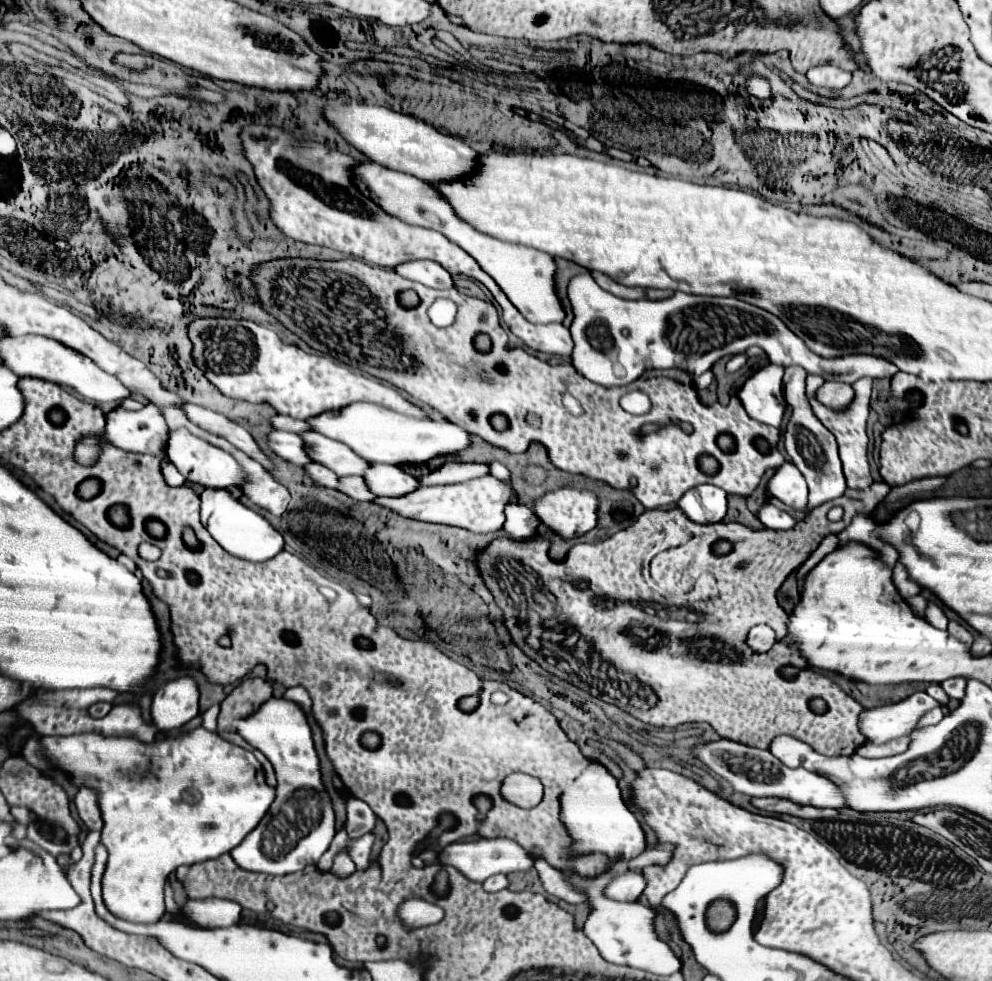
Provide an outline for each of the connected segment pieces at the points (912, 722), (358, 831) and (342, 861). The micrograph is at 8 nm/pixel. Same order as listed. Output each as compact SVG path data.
M919 691L899 703L865 709L859 717L859 729L871 743L887 743L891 739L911 733L923 713L933 707L939 707L939 701Z
M351 797L347 801L347 823L345 823L349 839L359 839L361 835L371 833L373 827L375 827L375 813L371 811L371 807L361 799Z
M339 851L333 859L333 867L331 867L331 873L337 875L337 877L349 877L351 873L355 873L355 863L351 861L351 857L347 855L347 851Z

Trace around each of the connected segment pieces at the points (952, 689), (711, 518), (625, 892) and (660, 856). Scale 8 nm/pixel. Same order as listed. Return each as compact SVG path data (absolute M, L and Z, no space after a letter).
M947 679L941 683L941 687L945 689L949 699L961 701L965 697L965 679Z
M699 485L687 491L677 507L695 523L719 523L727 515L727 493L713 485Z
M627 871L619 877L615 877L607 889L603 889L605 897L611 897L613 901L637 901L639 895L643 893L643 889L647 887L647 879L643 877L641 871Z
M655 843L653 847L647 847L639 857L629 861L631 869L643 869L649 865L667 865L667 861L671 861L671 851L675 849L675 845L667 845L667 843Z

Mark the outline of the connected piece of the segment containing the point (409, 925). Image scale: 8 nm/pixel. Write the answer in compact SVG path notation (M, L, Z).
M411 897L399 905L397 917L405 929L419 929L419 927L429 927L439 923L443 919L443 909L425 899Z

